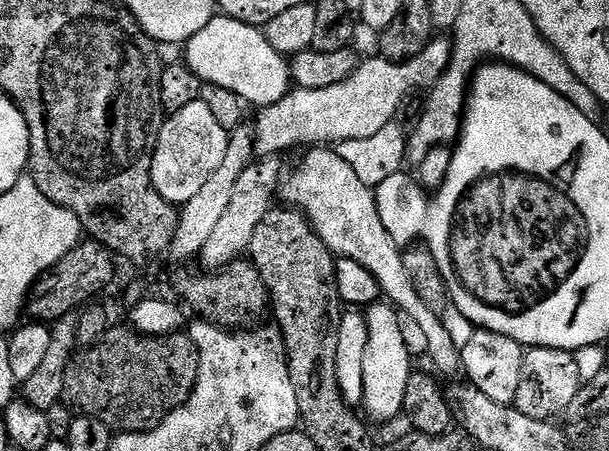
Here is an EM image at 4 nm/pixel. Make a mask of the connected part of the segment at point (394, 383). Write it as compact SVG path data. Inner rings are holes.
M378 301L364 312L367 321L369 336L367 347L363 353L363 400L364 414L370 420L393 419L399 416L405 409L405 394L407 393L407 381L411 374L409 362L411 356L404 344L403 334L399 329L399 312L392 303Z

